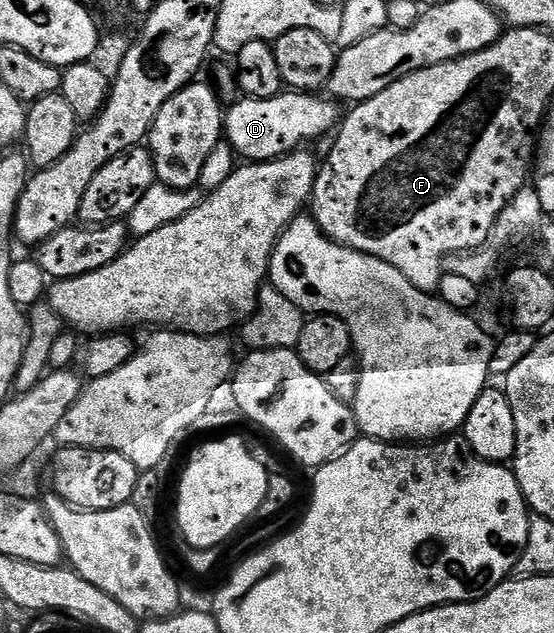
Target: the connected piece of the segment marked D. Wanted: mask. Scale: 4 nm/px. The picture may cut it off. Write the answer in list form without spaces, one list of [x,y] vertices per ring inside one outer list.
[[[284,90],[278,96],[261,100],[240,98],[233,108],[227,109],[224,117],[226,140],[237,157],[245,161],[277,160],[279,156],[297,151],[303,145],[300,144],[303,140],[316,142],[327,137],[337,127],[342,116],[342,112],[335,106],[337,107],[331,99],[323,95],[295,90]]]

